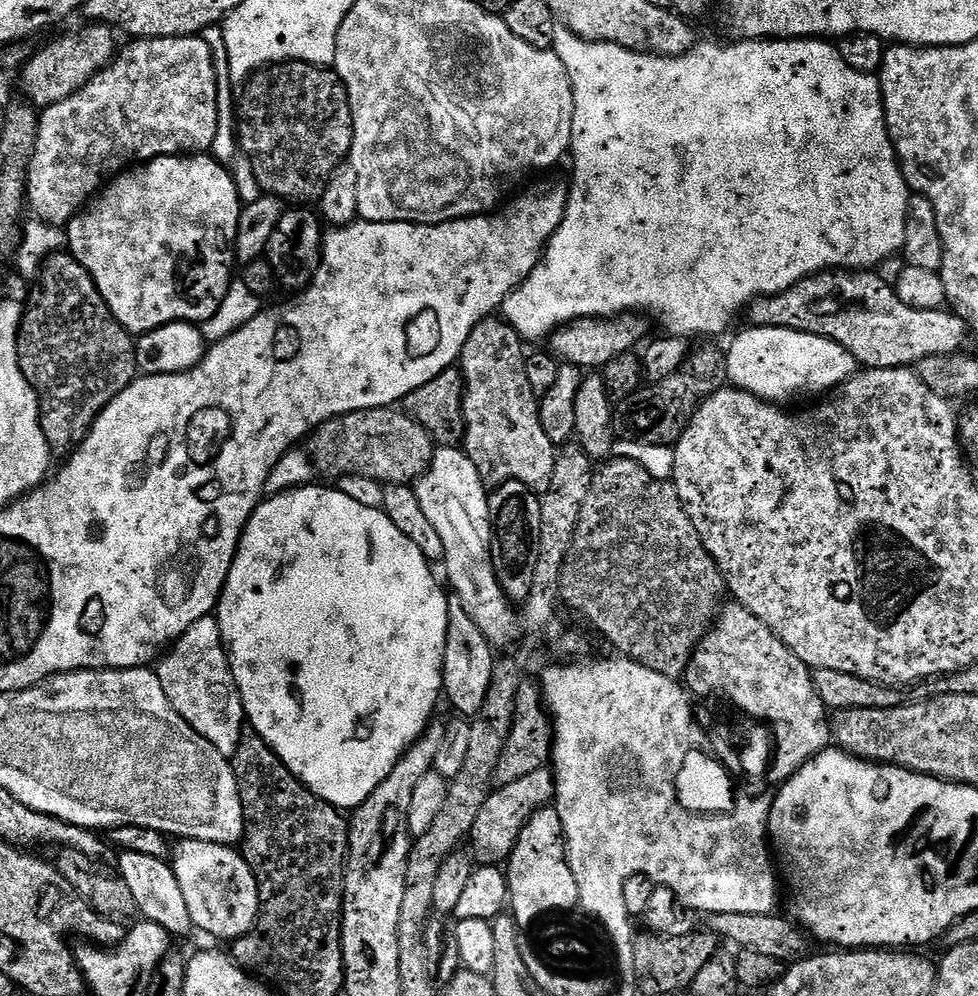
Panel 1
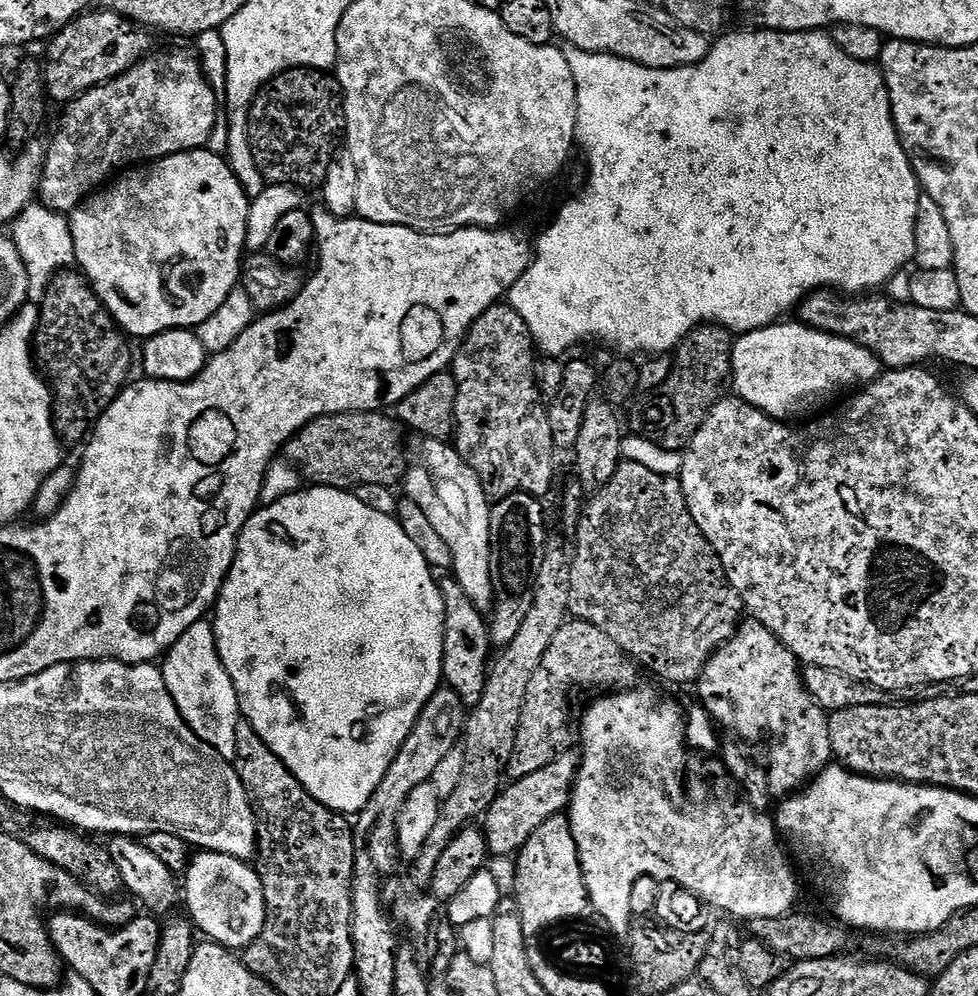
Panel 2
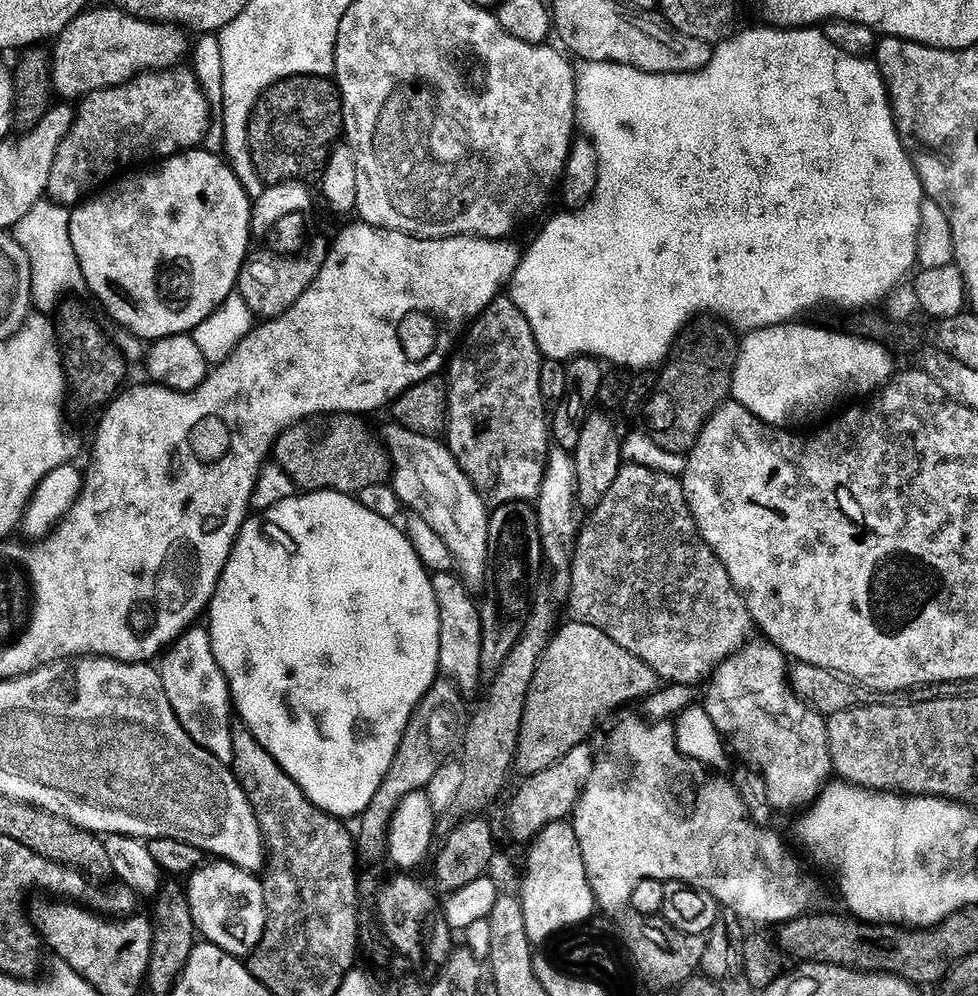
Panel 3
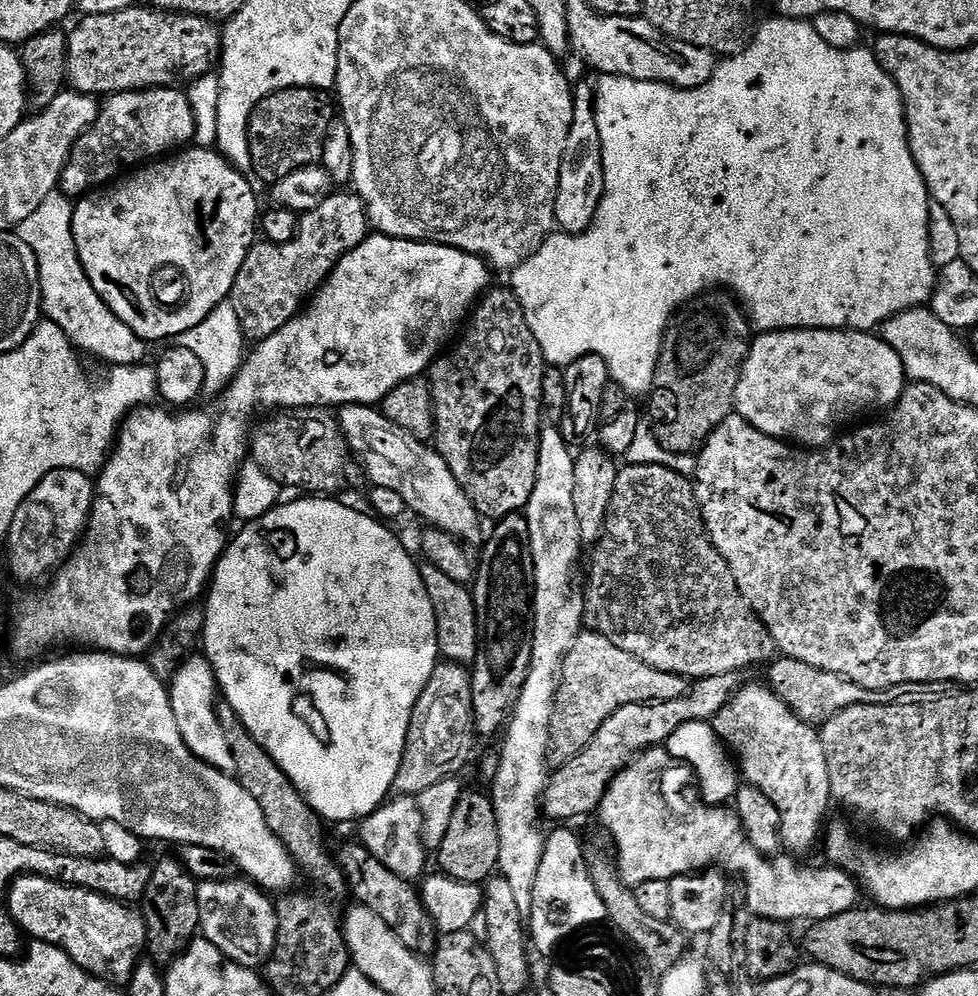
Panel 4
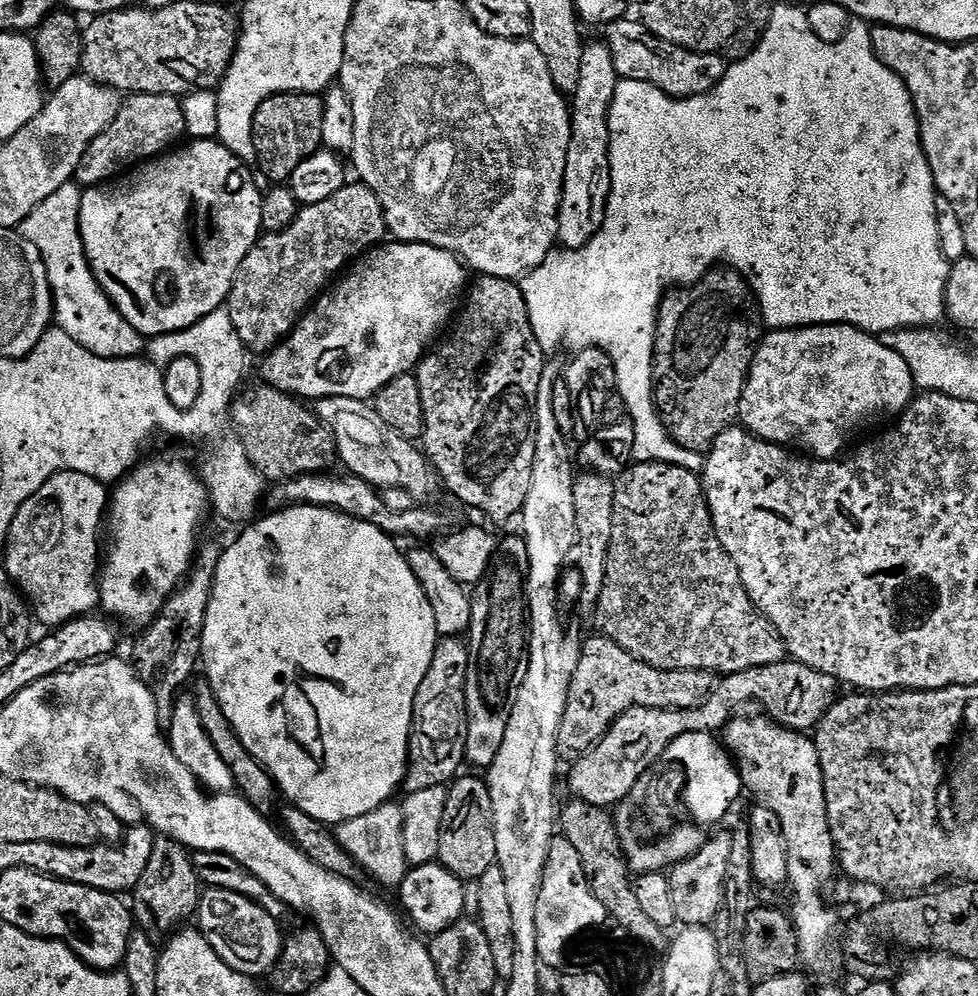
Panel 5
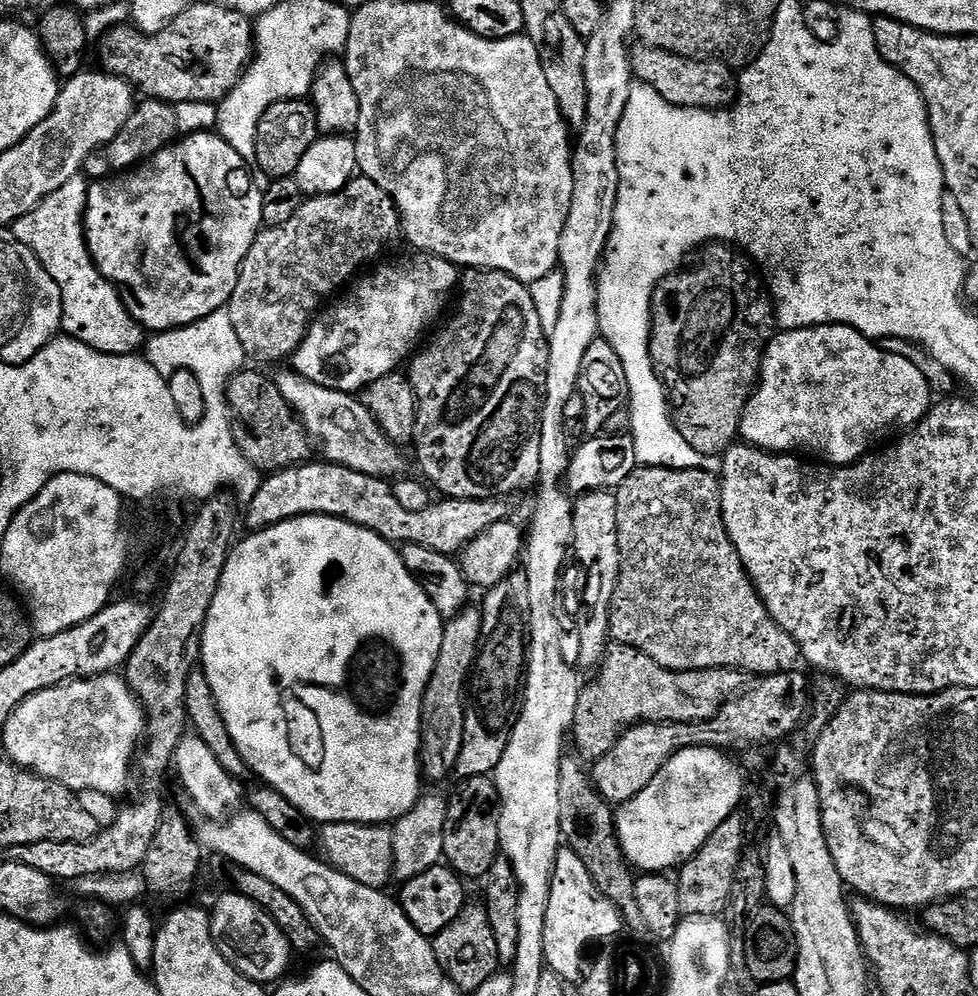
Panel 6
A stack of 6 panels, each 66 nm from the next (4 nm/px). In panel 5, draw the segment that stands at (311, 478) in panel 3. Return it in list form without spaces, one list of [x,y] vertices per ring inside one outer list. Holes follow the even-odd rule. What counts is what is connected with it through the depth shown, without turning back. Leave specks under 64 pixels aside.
[[[257,382],[253,388],[245,387],[242,395],[233,403],[231,416],[237,436],[250,458],[252,468],[268,482],[283,482],[293,480],[299,476],[314,476],[324,474],[333,463],[337,463],[336,440],[332,437],[332,430],[327,424],[321,422],[315,411],[307,403],[301,402],[297,397],[286,392],[279,392],[269,384]]]

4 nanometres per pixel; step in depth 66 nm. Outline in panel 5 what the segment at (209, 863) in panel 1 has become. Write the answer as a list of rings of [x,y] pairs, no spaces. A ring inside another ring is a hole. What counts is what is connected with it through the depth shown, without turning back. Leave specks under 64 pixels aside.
[[[209,888],[200,897],[199,918],[200,931],[226,966],[253,978],[267,977],[271,973],[284,949],[285,937],[280,936],[281,925],[270,918],[262,906],[250,902],[250,898],[242,894],[234,894],[234,890]]]

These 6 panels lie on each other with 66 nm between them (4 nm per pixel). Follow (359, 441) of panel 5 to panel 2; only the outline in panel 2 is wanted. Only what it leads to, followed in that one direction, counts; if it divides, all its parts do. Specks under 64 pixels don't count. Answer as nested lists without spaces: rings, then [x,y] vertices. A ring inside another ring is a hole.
[[[425,439],[424,444],[416,452],[416,457],[411,457],[410,463],[407,465],[402,488],[405,488],[407,499],[413,500],[418,506],[418,510],[422,510],[422,514],[426,514],[426,518],[430,518],[430,522],[434,525],[434,530],[438,530],[442,542],[446,542],[446,546],[452,555],[451,571],[454,578],[462,586],[462,590],[466,590],[466,595],[470,597],[470,602],[474,602],[474,606],[480,612],[487,613],[491,609],[494,593],[492,591],[492,579],[490,578],[490,497],[484,492],[482,482],[478,478],[478,474],[474,474],[474,470],[470,470],[470,466],[461,458],[451,443],[442,440]]]

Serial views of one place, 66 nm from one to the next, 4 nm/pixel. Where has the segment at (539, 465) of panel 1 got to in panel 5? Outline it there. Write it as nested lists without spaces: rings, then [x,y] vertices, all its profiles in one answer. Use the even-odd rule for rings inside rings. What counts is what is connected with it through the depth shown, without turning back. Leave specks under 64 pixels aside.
[[[477,275],[475,277],[474,283],[471,285],[470,291],[466,296],[466,303],[463,305],[462,311],[459,313],[458,319],[455,321],[454,327],[451,329],[452,337],[441,346],[440,349],[437,347],[435,350],[429,351],[425,355],[424,359],[420,361],[418,367],[415,369],[414,375],[418,386],[422,390],[422,414],[424,415],[424,434],[422,437],[422,451],[425,456],[428,457],[429,462],[432,464],[433,468],[436,469],[437,474],[440,475],[441,485],[445,489],[449,488],[458,499],[464,504],[469,504],[472,508],[481,508],[490,519],[496,524],[504,524],[507,522],[511,516],[519,517],[524,511],[524,503],[526,502],[526,494],[530,494],[530,478],[532,477],[532,471],[534,470],[534,450],[536,449],[536,399],[540,393],[540,379],[544,376],[546,371],[546,365],[544,365],[544,360],[546,360],[546,353],[542,350],[542,346],[538,346],[538,338],[534,336],[534,330],[530,326],[530,314],[526,310],[526,298],[522,294],[519,283],[515,280],[503,280],[497,276],[482,276]]]

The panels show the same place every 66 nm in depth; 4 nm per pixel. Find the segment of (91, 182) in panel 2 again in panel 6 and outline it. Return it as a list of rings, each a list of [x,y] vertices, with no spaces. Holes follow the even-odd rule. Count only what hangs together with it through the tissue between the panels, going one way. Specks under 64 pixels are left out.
[[[151,98],[137,103],[136,111],[130,114],[130,118],[122,130],[110,141],[90,154],[86,158],[82,172],[89,181],[107,180],[113,174],[127,172],[138,164],[156,156],[163,148],[177,139],[175,110],[173,105]]]

